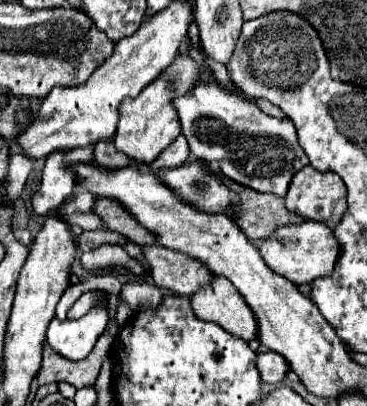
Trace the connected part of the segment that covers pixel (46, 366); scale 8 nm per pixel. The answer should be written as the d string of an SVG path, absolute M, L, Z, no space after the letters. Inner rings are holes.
M104 331L100 335L98 343L94 345L92 353L82 361L68 361L62 355L58 355L56 351L52 351L52 347L48 343L44 343L42 365L40 365L38 375L36 375L38 385L66 381L66 383L74 385L76 389L92 387L96 377L98 377L98 371L100 371L102 363L108 357L112 341L114 341L114 337L108 331Z

